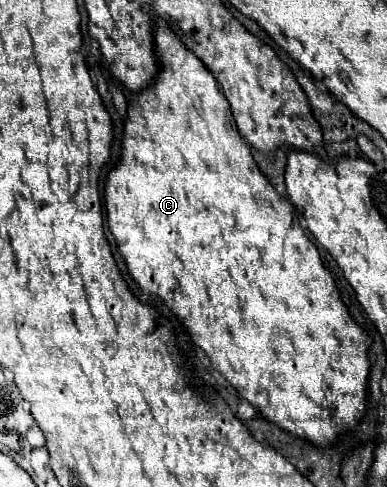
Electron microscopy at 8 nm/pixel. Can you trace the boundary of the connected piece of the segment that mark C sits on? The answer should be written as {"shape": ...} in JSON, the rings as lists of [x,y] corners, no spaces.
{"shape":[[[159,17],[153,19],[153,45],[157,55],[157,73],[153,81],[137,91],[127,95],[127,115],[123,119],[123,141],[121,141],[121,159],[105,177],[105,205],[107,205],[107,223],[111,233],[117,239],[119,253],[123,255],[131,277],[139,283],[141,289],[151,291],[165,299],[167,307],[179,317],[179,321],[187,327],[193,343],[201,347],[209,357],[213,367],[233,385],[243,399],[247,399],[253,407],[261,411],[263,417],[277,423],[279,427],[291,431],[295,437],[303,437],[315,445],[331,445],[343,429],[353,429],[357,419],[361,419],[365,411],[367,397],[367,375],[369,375],[369,359],[367,349],[371,345],[371,337],[357,327],[351,319],[347,307],[343,305],[337,287],[333,283],[331,273],[323,267],[317,247],[305,237],[303,229],[295,221],[295,211],[291,201],[279,195],[269,179],[259,171],[249,145],[239,135],[237,125],[233,121],[229,103],[221,91],[217,79],[205,69],[203,61],[173,33],[169,25],[165,25]]]}

